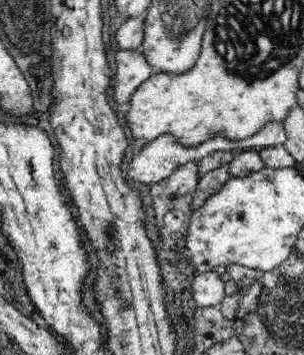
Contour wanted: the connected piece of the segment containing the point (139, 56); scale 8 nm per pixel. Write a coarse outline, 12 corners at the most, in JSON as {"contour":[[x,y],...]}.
{"contour":[[141,49],[115,55],[114,102],[129,102],[155,71]]}

